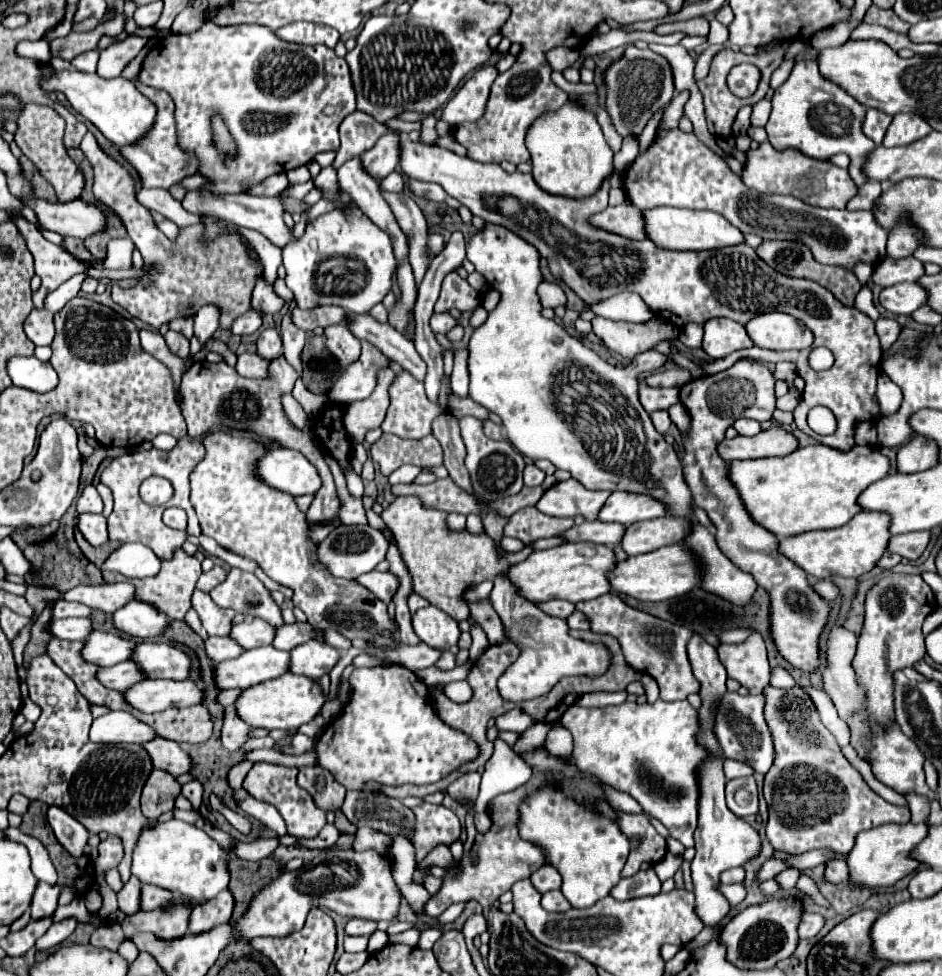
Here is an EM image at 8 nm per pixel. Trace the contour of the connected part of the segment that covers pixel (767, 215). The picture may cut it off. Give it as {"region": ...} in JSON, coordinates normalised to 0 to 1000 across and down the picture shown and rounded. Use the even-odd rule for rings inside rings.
{"region":[[[697,130],[697,136],[687,151],[687,155],[678,157],[674,165],[666,171],[661,179],[661,196],[666,204],[678,212],[680,216],[693,214],[693,212],[729,212],[729,214],[753,214],[768,218],[774,228],[780,228],[787,239],[801,239],[810,245],[842,245],[859,251],[863,257],[863,263],[874,272],[897,272],[906,274],[910,267],[920,267],[923,272],[935,267],[939,263],[939,241],[942,237],[929,226],[927,216],[899,216],[899,214],[872,214],[852,208],[846,202],[840,200],[812,200],[797,192],[793,192],[770,167],[768,161],[763,161],[759,155],[755,155],[748,147],[744,147],[738,136],[727,136],[723,132],[702,132]]]}

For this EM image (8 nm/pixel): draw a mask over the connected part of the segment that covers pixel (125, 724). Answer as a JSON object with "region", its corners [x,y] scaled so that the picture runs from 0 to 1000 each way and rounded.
{"region":[[[116,728],[114,733],[99,737],[97,757],[101,761],[156,761],[167,751],[137,728]]]}

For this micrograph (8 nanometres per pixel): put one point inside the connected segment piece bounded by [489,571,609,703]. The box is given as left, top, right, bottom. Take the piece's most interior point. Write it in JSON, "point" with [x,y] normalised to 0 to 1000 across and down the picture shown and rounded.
{"point":[582,669]}

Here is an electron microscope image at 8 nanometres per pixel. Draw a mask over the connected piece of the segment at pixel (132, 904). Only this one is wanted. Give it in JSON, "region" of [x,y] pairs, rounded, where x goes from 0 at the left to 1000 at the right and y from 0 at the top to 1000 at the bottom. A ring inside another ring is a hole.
{"region":[[[137,901],[131,911],[124,915],[126,921],[126,931],[135,933],[135,938],[148,933],[148,917],[150,917],[150,905],[145,901]]]}

